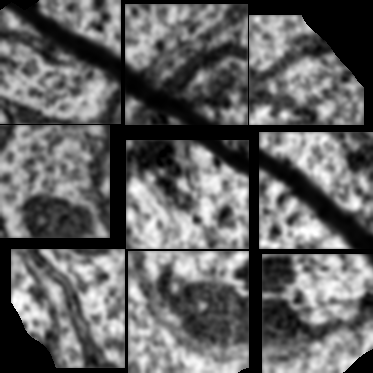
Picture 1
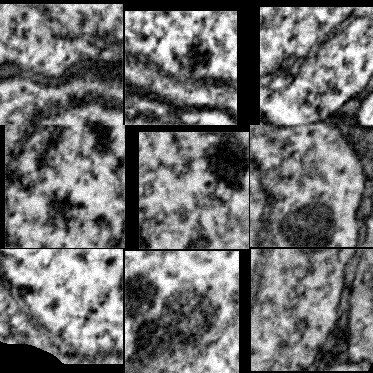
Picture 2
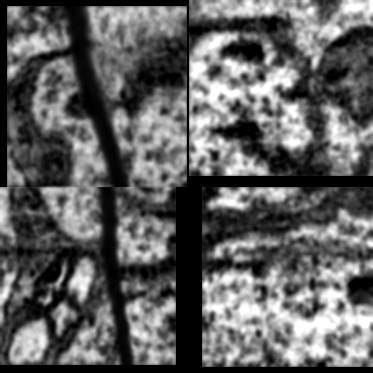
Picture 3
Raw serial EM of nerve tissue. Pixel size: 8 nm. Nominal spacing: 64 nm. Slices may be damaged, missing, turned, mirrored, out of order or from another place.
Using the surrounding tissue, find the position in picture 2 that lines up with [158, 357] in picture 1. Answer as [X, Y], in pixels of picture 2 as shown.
[258, 355]

